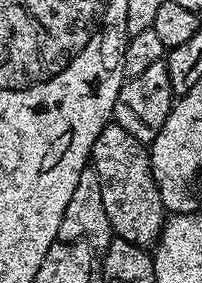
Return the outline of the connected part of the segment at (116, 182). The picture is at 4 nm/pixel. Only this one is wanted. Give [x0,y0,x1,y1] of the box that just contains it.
[91,121,167,248]

